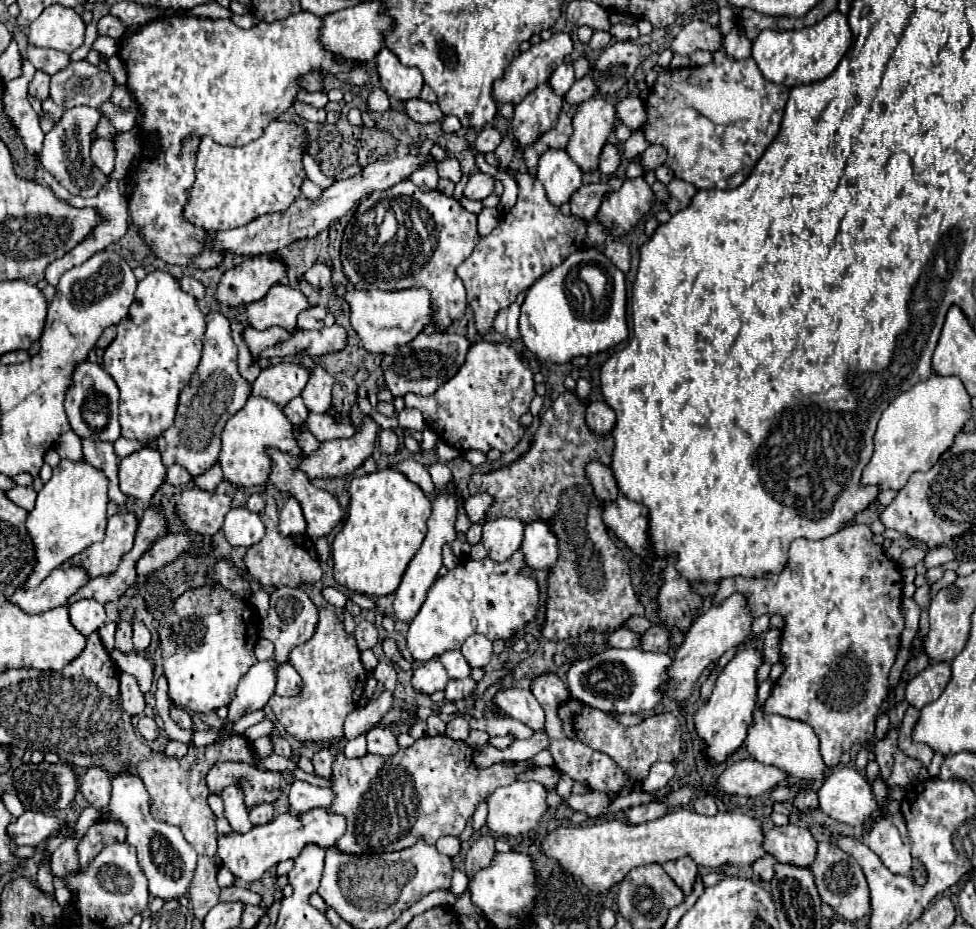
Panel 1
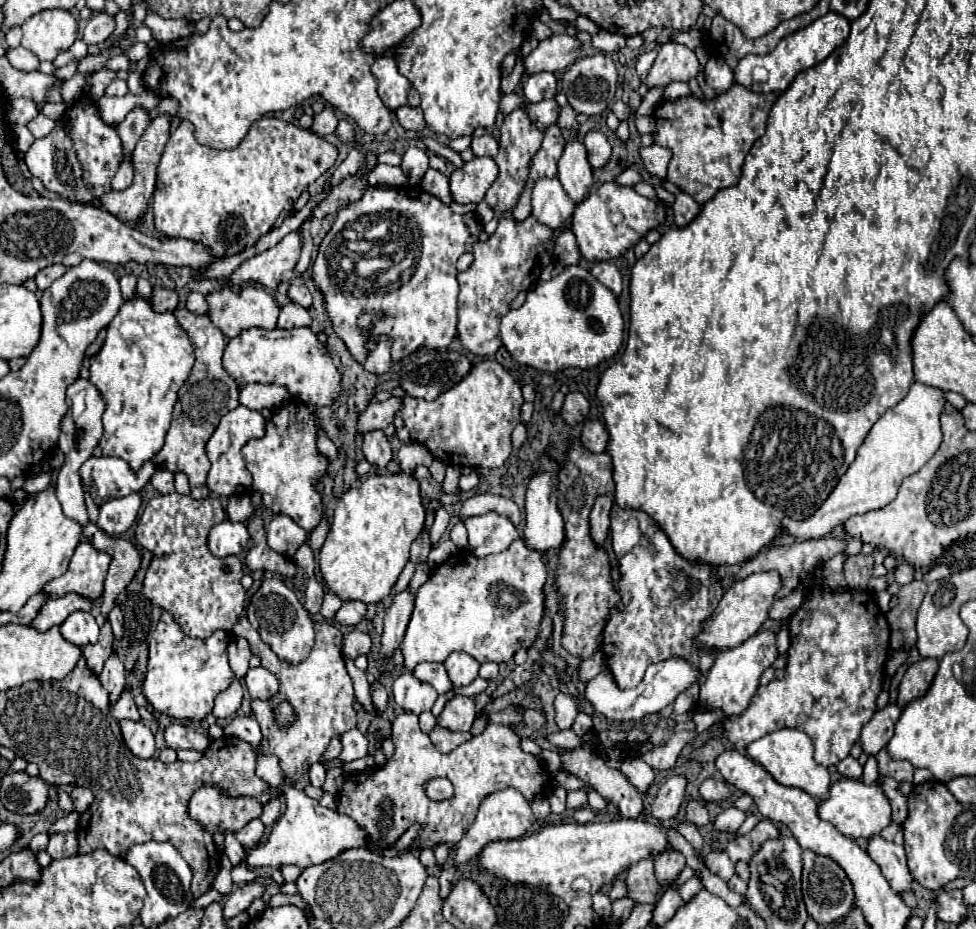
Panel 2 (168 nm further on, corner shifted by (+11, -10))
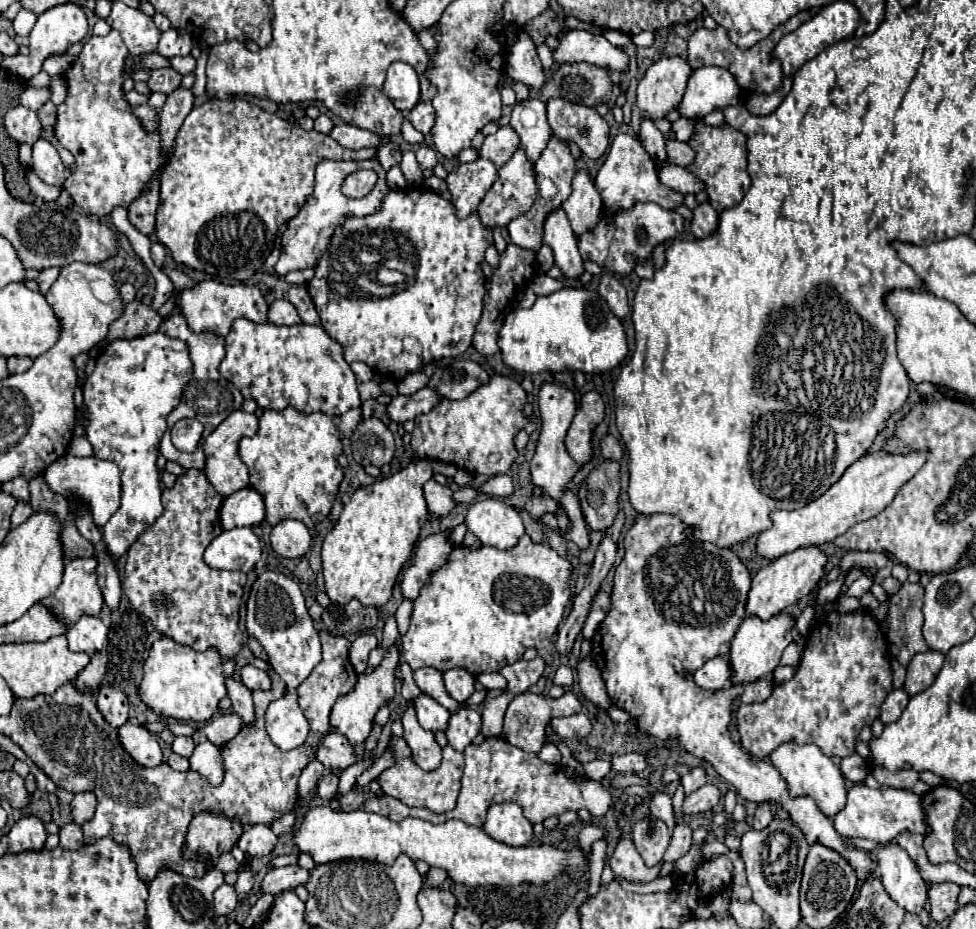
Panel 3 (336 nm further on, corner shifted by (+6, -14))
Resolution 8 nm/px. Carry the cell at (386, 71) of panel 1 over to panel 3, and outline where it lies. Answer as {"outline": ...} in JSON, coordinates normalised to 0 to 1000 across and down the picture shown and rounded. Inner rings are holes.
{"outline":[[[411,66],[401,68],[392,98],[409,119],[421,119],[429,111],[429,83],[425,74]]]}

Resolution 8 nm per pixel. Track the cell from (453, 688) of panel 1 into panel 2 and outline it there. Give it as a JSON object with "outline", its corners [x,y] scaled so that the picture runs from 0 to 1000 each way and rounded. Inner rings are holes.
{"outline":[[[467,748],[451,767],[449,780],[459,787],[482,787],[486,774],[488,774],[486,755],[482,750]]]}

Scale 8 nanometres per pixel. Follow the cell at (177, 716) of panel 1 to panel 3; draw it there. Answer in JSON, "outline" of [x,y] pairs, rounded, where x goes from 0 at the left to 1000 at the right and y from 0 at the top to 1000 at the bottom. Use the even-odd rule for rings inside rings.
{"outline":[[[179,793],[175,804],[177,804],[177,808],[179,808],[181,813],[185,813],[185,815],[196,815],[196,811],[198,811],[198,806],[200,806],[200,800],[198,800],[196,793]]]}

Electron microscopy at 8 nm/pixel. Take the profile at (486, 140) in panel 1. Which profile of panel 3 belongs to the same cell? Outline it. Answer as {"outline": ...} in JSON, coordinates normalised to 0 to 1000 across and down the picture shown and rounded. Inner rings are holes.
{"outline":[[[511,137],[509,143],[497,147],[491,167],[495,171],[505,173],[507,180],[513,180],[517,173],[522,173],[522,169],[528,165],[530,158],[532,158],[532,147],[528,145],[528,141],[524,141],[524,137]]]}

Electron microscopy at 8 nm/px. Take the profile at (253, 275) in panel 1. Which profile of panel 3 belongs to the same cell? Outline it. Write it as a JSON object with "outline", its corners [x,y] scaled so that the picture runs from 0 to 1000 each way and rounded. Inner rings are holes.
{"outline":[[[376,171],[376,173],[331,173],[331,175],[327,175],[325,186],[323,186],[321,210],[315,214],[315,219],[308,223],[308,227],[294,240],[294,247],[290,251],[290,270],[288,270],[288,279],[282,285],[282,296],[292,298],[296,292],[321,287],[329,279],[331,270],[335,268],[337,255],[343,251],[343,247],[349,244],[353,240],[353,236],[360,234],[360,231],[374,234],[374,231],[386,227],[388,219],[390,219],[392,210],[397,210],[397,206],[399,206],[399,201],[397,201],[397,195],[394,195],[394,182],[384,171]],[[368,182],[380,182],[388,188],[388,193],[386,193],[386,199],[382,201],[382,206],[376,212],[358,214],[349,208],[349,199],[351,199],[356,188],[360,188],[362,184],[368,184]]]}

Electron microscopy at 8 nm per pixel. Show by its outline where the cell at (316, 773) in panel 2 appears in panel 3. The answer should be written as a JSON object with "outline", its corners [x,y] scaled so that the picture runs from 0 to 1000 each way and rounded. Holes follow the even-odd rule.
{"outline":[[[335,830],[335,834],[331,834],[325,843],[325,854],[331,862],[339,862],[345,856],[345,845],[347,845],[347,836],[339,830]]]}

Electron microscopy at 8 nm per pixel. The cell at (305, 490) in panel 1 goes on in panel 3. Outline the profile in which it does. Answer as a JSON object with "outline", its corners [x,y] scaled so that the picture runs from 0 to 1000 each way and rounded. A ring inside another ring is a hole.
{"outline":[[[298,436],[290,442],[274,440],[265,451],[265,464],[259,470],[247,473],[245,490],[255,503],[257,524],[272,539],[272,559],[278,565],[304,559],[321,569],[337,554],[351,516],[351,505],[345,498],[349,490],[345,449],[329,442],[315,447]]]}

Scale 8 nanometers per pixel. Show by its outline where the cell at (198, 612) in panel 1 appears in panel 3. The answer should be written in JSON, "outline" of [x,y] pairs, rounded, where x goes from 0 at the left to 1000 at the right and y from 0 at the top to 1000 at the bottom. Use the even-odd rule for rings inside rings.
{"outline":[[[167,684],[157,692],[147,722],[149,729],[142,740],[142,750],[163,772],[177,772],[181,776],[214,776],[222,765],[224,755],[233,748],[231,733],[241,724],[241,709],[228,709],[220,696],[202,703]]]}

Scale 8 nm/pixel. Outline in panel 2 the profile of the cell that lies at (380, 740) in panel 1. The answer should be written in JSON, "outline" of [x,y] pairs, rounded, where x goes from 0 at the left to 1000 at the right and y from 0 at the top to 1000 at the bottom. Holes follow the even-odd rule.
{"outline":[[[359,785],[359,787],[350,789],[348,800],[350,800],[350,808],[346,815],[348,821],[357,821],[357,819],[377,813],[377,795],[367,785]]]}

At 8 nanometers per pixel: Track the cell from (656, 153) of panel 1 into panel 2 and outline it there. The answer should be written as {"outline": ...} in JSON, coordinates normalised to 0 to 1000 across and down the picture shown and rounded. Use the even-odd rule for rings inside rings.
{"outline":[[[670,154],[666,158],[658,158],[656,169],[658,169],[660,180],[666,188],[672,188],[676,193],[682,191],[682,182],[689,171],[689,163],[684,158],[674,158],[674,154]]]}

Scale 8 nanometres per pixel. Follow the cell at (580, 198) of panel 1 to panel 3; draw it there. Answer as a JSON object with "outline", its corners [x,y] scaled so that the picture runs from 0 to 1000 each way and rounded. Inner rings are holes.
{"outline":[[[685,175],[675,182],[675,195],[694,208],[716,208],[720,203],[720,197],[716,197],[716,193],[712,193],[712,188],[708,188],[702,180]]]}

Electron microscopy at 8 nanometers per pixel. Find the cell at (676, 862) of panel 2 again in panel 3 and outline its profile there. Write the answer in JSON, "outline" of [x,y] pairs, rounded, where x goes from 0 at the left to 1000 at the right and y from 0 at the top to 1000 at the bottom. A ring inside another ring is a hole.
{"outline":[[[696,886],[690,892],[690,901],[688,901],[685,914],[679,920],[679,929],[692,929],[694,925],[698,925],[708,914],[708,910],[710,910],[708,899],[710,899],[708,890],[704,886]]]}

